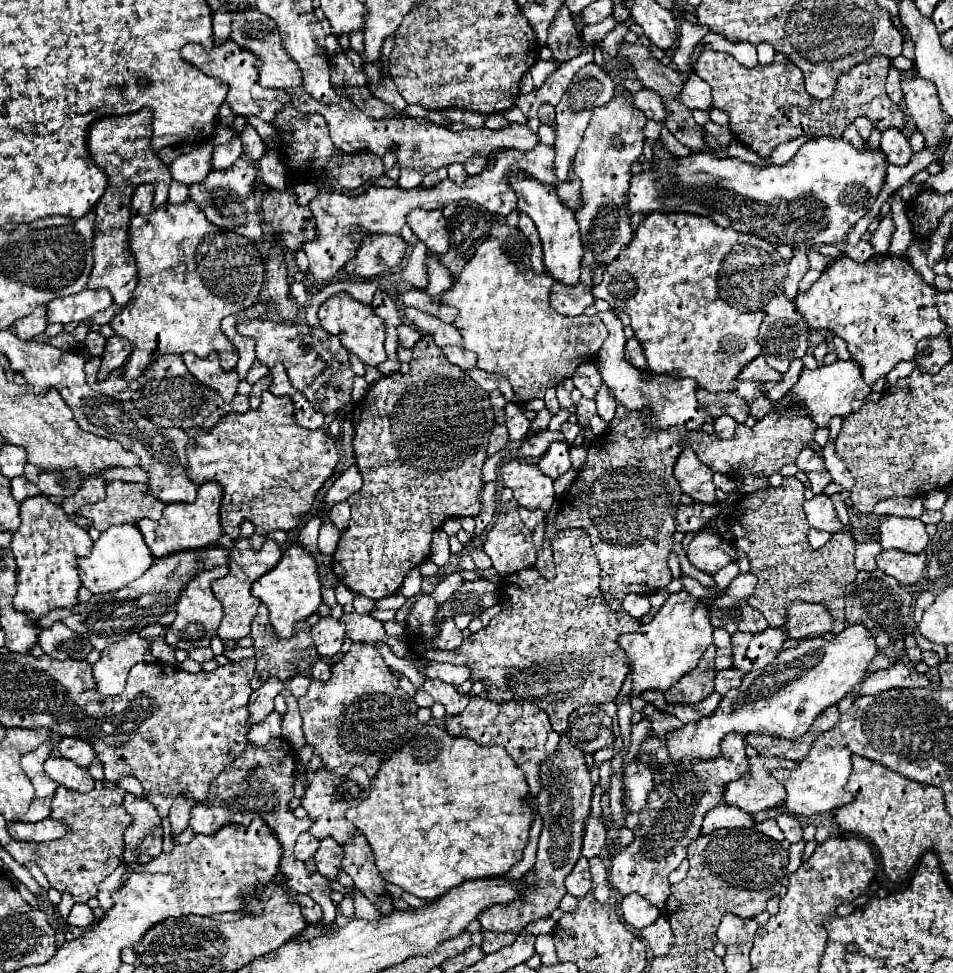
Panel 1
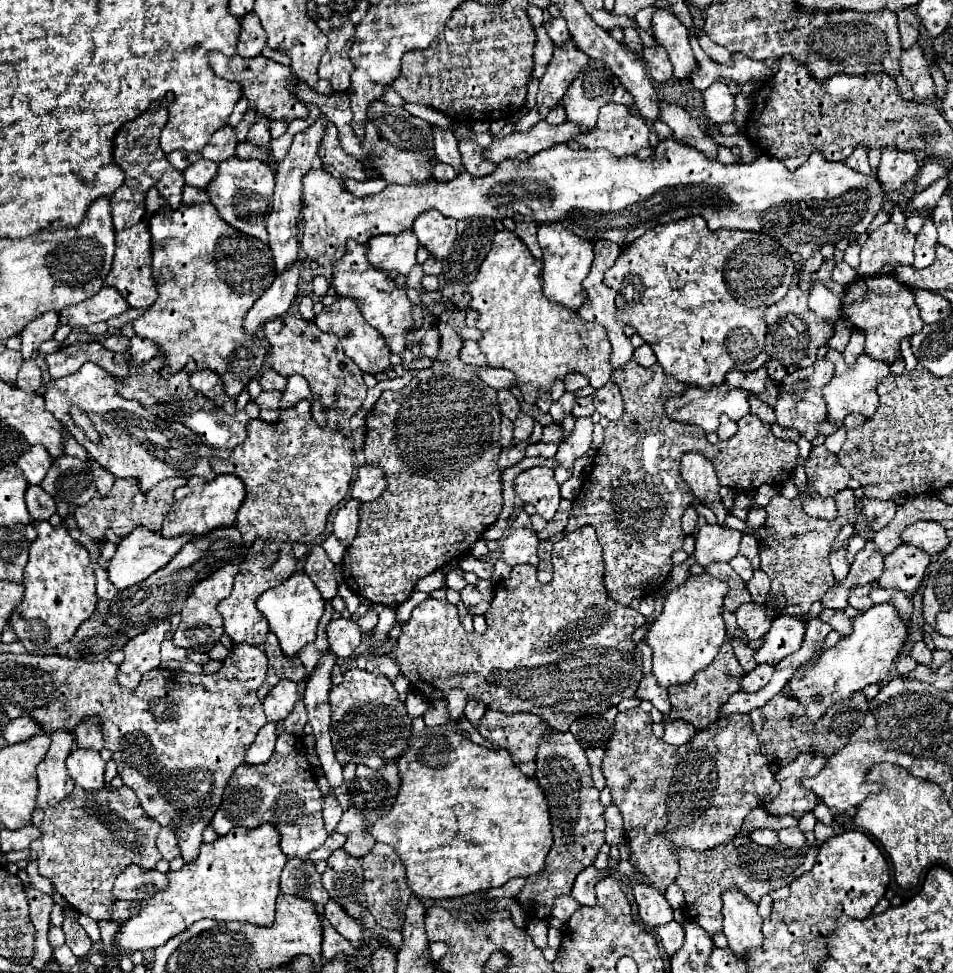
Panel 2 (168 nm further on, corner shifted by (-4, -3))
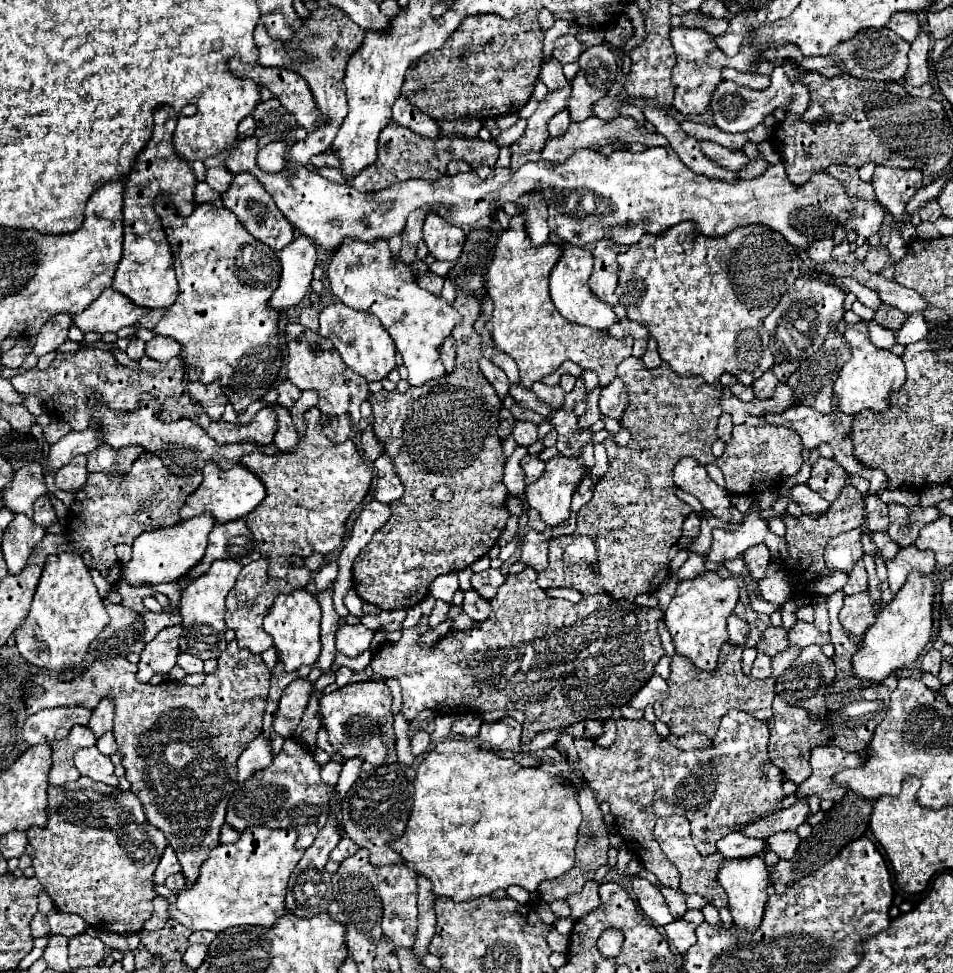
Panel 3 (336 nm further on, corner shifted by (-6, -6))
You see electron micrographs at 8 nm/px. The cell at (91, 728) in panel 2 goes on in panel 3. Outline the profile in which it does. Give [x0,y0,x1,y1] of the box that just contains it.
[88,700,114,738]

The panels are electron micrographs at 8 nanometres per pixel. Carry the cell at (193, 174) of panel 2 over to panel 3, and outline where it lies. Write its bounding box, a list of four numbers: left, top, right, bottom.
[206,168,232,192]

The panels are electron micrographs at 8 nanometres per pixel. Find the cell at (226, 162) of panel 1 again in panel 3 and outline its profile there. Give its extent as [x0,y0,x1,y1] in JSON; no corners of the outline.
[256,142,286,174]

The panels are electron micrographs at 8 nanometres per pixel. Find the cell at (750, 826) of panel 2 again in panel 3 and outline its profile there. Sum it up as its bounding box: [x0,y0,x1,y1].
[742,802,808,838]

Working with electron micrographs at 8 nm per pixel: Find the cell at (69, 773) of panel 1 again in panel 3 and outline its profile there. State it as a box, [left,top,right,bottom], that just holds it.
[74,745,118,786]

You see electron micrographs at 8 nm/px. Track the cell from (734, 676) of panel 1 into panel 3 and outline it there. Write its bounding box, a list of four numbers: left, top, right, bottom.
[770,648,800,678]

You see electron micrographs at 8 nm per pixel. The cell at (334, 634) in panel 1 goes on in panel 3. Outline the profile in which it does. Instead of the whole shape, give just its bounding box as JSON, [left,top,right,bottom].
[336,624,374,658]

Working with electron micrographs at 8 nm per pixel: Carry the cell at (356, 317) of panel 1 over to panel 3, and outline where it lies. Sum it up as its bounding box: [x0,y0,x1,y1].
[320,304,396,382]

